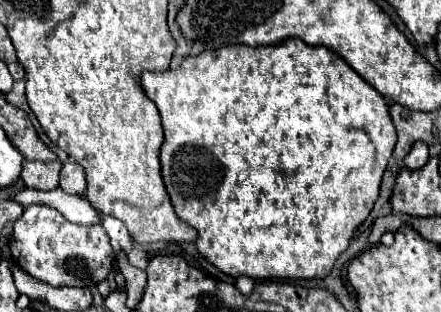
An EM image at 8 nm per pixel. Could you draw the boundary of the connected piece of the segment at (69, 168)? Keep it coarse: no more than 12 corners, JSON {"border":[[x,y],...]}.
{"border":[[63,163],[59,187],[71,195],[85,193],[83,167]]}

